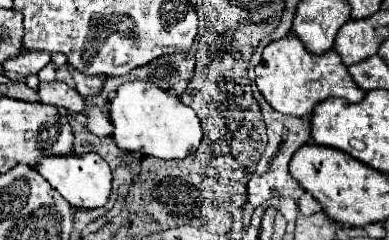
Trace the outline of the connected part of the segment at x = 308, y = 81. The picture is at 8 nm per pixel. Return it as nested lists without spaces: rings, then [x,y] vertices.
[[[295,35],[277,39],[263,49],[261,63],[255,67],[255,83],[275,111],[295,117],[311,115],[313,107],[329,97],[347,99],[349,103],[359,103],[365,97],[365,91],[355,85],[347,67],[341,63],[341,57],[333,49],[323,55],[309,53]]]

